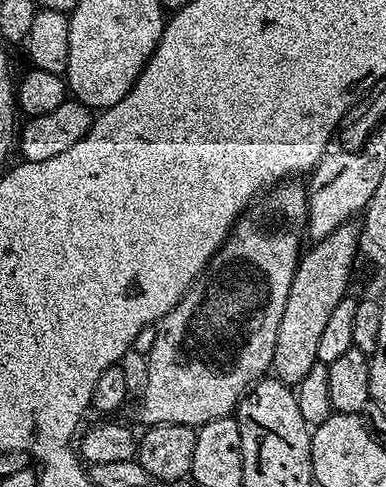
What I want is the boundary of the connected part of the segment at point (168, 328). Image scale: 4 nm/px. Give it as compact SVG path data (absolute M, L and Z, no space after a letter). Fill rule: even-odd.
M284 181L248 207L235 220L230 235L202 275L188 287L179 304L159 320L159 332L151 343L151 351L146 352L147 380L138 396L143 425L172 423L198 429L214 419L226 419L250 387L271 371L277 328L281 326L281 313L285 313L285 301L289 301L289 289L299 268L299 246L308 230L307 192L308 188L299 181Z

